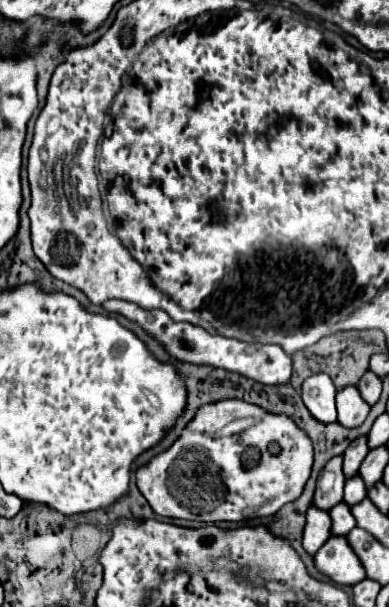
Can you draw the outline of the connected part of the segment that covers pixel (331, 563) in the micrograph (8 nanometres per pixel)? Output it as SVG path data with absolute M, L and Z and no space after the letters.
M330 538L314 556L320 574L340 586L354 586L366 578L358 556L346 546L346 538Z

